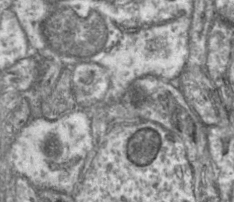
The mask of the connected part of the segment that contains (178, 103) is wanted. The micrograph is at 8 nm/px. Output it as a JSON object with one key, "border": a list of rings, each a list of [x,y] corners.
{"border":[[[153,75],[134,80],[120,99],[126,108],[134,108],[140,120],[155,122],[178,136],[183,142],[190,164],[199,160],[206,152],[208,142],[205,128],[199,125],[197,114],[187,103],[183,93],[175,82],[167,82]]]}

